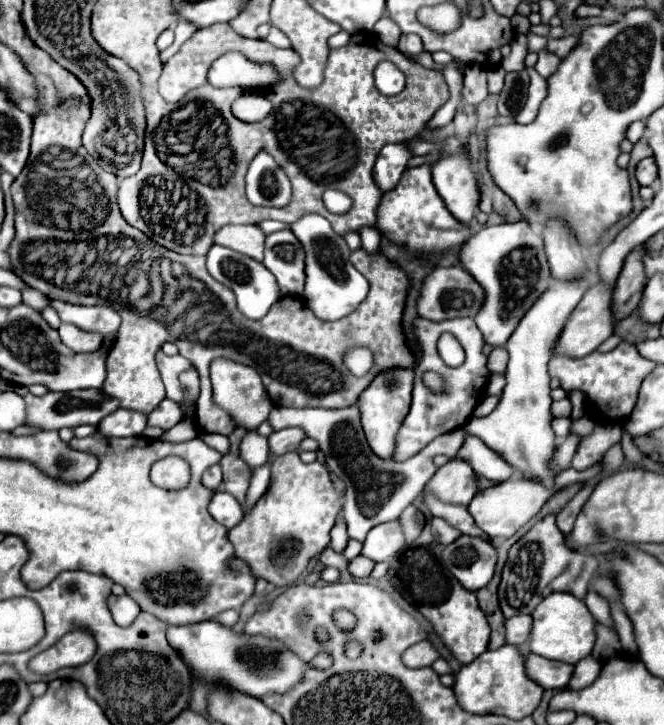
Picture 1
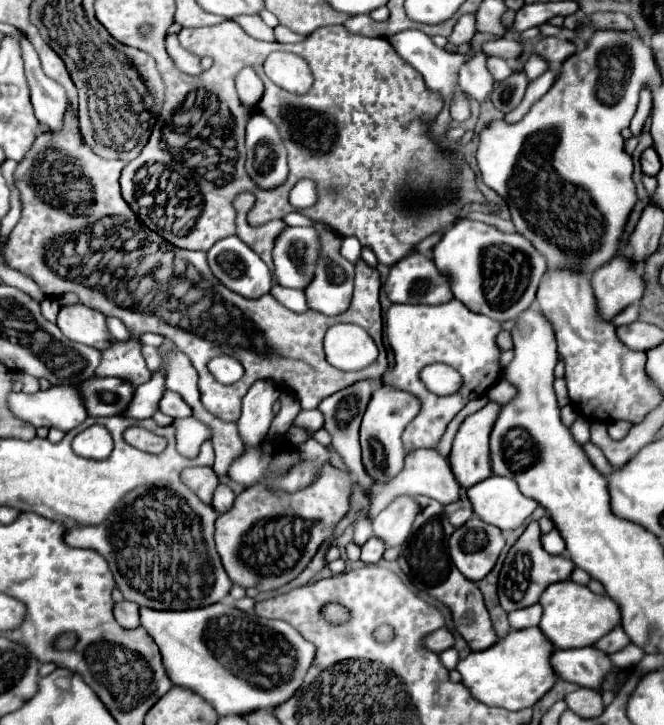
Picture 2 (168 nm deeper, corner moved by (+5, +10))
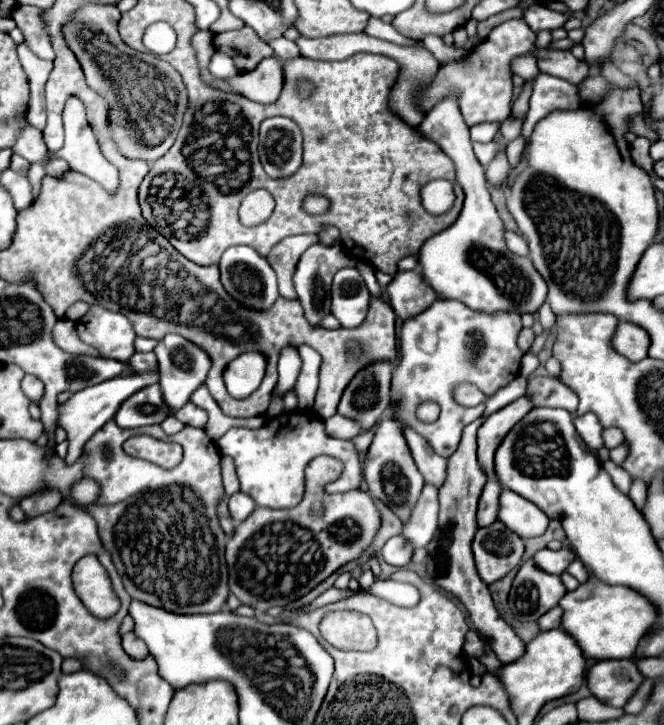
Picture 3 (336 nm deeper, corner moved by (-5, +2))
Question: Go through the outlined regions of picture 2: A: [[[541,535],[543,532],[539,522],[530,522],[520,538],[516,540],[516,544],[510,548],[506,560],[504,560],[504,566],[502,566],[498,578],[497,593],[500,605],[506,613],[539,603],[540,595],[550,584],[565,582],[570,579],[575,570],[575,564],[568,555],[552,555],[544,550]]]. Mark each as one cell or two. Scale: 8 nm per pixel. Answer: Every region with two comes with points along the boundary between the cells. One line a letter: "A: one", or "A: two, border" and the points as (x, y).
A: one

